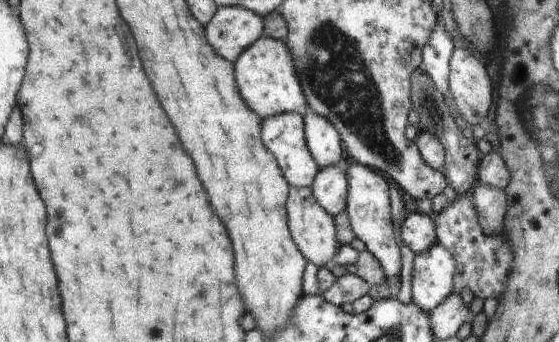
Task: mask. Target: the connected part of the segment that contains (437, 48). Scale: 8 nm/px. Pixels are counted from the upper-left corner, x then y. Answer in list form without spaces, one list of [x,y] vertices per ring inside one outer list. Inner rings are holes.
[[[443,22],[433,30],[430,42],[423,50],[423,72],[430,78],[438,93],[446,93],[449,90],[449,63],[453,54],[452,40],[446,33]]]

